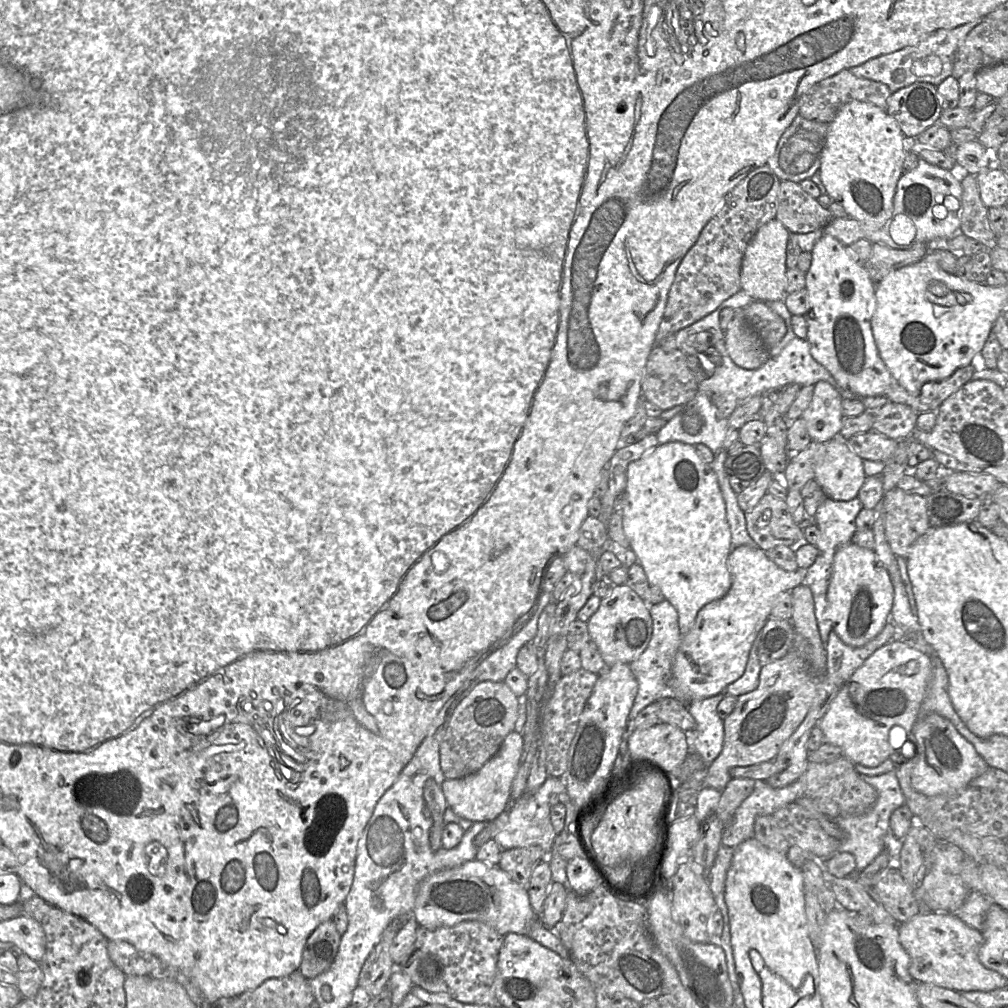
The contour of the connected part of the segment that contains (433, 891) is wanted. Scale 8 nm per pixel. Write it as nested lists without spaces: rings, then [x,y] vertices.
[[[474,859],[455,868],[425,878],[419,885],[413,916],[419,926],[450,927],[462,921],[487,923],[502,936],[513,932],[527,935],[538,916],[532,909],[525,887],[514,881],[498,865]]]

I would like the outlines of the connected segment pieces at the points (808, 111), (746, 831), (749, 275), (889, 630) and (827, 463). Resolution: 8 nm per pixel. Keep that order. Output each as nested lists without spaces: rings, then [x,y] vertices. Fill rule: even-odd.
[[[849,70],[827,77],[807,90],[800,99],[799,115],[808,120],[830,123],[840,109],[853,101],[868,102],[887,112],[888,99],[892,92],[885,84],[866,78],[858,78]]]
[[[756,780],[752,794],[742,802],[725,826],[721,844],[736,848],[753,837],[754,823],[758,816],[772,815],[776,810],[802,797],[804,784],[799,780],[782,788],[773,788],[767,781]]]
[[[776,218],[767,222],[749,242],[741,266],[741,289],[755,301],[784,300],[786,293],[786,248],[789,230]]]
[[[890,619],[876,637],[861,647],[845,644],[835,632],[831,631],[825,646],[826,676],[835,684],[843,685],[868,657],[890,642],[897,631],[897,627]]]
[[[840,436],[825,443],[824,457],[815,471],[815,480],[827,498],[849,501],[858,497],[866,475],[863,459],[857,456]]]

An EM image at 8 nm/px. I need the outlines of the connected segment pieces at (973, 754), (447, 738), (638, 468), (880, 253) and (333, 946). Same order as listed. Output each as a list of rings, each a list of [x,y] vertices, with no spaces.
[[[933,713],[923,720],[918,720],[913,728],[913,735],[918,751],[918,762],[913,769],[911,782],[918,792],[927,797],[951,795],[963,791],[976,777],[989,767],[955,726],[943,716]]]
[[[502,682],[478,683],[456,706],[439,745],[440,767],[446,779],[462,778],[480,769],[499,750],[518,716],[518,700]]]
[[[669,442],[658,444],[649,453],[629,464],[627,469],[627,482],[624,492],[626,503],[622,511],[624,531],[629,539],[630,547],[637,556],[637,562],[643,567],[650,585],[657,586],[678,612],[679,629],[682,636],[693,628],[698,612],[708,603],[724,597],[731,585],[732,577],[727,567],[728,556],[731,552],[731,531],[726,519],[725,501],[720,491],[715,472],[709,464],[704,463],[694,446]]]
[[[882,243],[872,245],[871,257],[862,263],[874,282],[889,273],[919,262],[928,253],[928,243],[917,243],[909,249],[894,249]]]
[[[333,919],[317,926],[306,940],[298,969],[306,979],[325,972],[333,964],[338,953],[341,935]]]

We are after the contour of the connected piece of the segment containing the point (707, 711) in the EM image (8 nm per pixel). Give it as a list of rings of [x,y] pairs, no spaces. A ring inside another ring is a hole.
[[[726,693],[687,702],[687,707],[696,721],[695,730],[686,732],[690,751],[697,753],[708,769],[721,753],[724,740],[724,720],[717,714],[717,705]]]

